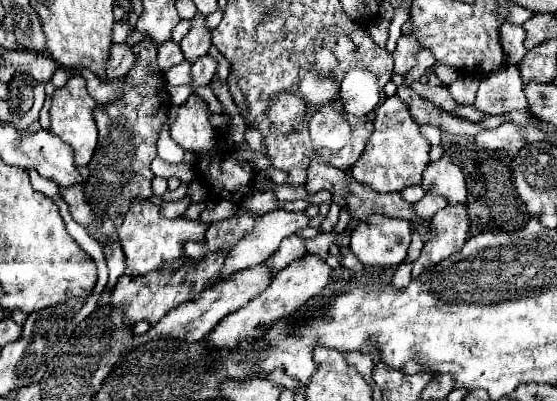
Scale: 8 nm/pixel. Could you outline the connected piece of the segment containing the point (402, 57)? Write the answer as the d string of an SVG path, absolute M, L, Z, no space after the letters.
M413 34L401 36L397 42L397 48L393 52L395 58L395 74L405 76L415 66L415 52L419 50L419 42Z

